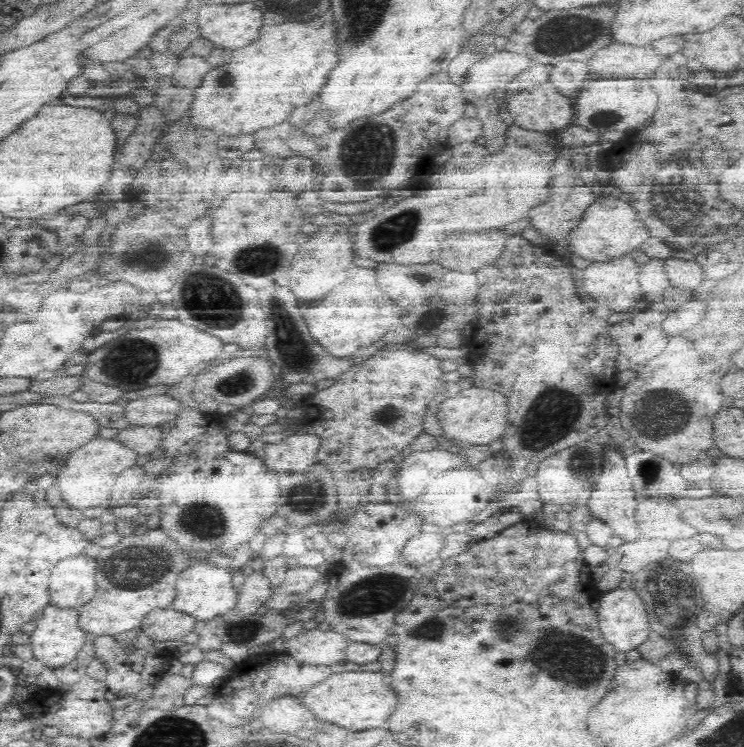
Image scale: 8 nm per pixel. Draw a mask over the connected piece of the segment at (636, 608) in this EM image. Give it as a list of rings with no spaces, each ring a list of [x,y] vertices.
[[[617,587],[613,590],[598,592],[593,603],[597,615],[598,630],[602,638],[608,644],[612,644],[616,650],[632,650],[648,638],[651,628],[647,611],[644,608],[644,603],[636,596],[634,590],[630,590],[629,587]]]

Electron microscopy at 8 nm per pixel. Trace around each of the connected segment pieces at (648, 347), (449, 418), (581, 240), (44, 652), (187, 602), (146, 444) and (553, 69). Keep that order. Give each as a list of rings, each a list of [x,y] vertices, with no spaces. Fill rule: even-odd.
[[[645,305],[635,312],[638,314],[630,320],[626,318],[624,322],[610,324],[608,334],[618,344],[620,354],[628,358],[632,371],[638,372],[648,360],[664,350],[668,338],[660,332],[662,314],[646,310]]]
[[[480,387],[464,389],[454,398],[448,398],[446,402],[439,405],[438,422],[445,436],[468,442],[468,444],[488,444],[496,438],[500,438],[506,430],[506,397],[484,390]]]
[[[612,196],[602,197],[590,204],[582,216],[582,220],[568,234],[565,254],[572,254],[590,262],[608,262],[610,258],[620,255],[631,255],[638,251],[639,246],[649,237],[644,224],[638,219],[638,214],[628,205],[628,202]]]
[[[49,603],[42,610],[42,616],[35,621],[36,628],[28,636],[33,656],[41,660],[50,669],[68,664],[75,658],[77,652],[84,646],[85,632],[78,627],[78,612],[76,608],[58,608]]]
[[[200,564],[190,565],[176,576],[176,596],[172,600],[171,606],[180,612],[184,612],[198,620],[202,627],[206,627],[212,621],[219,621],[222,615],[225,615],[236,606],[237,589],[231,583],[233,571],[221,566],[202,566]]]
[[[126,426],[120,427],[113,439],[138,455],[155,455],[160,438],[162,438],[162,432],[156,427]]]
[[[562,61],[546,69],[546,80],[553,89],[565,96],[575,96],[574,92],[582,88],[586,74],[588,74],[588,62]]]

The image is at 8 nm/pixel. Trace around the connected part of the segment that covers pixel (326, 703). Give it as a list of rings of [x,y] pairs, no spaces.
[[[340,672],[314,684],[302,696],[302,704],[320,720],[338,724],[350,730],[366,730],[380,726],[396,706],[392,690],[382,686],[382,676],[374,672]]]

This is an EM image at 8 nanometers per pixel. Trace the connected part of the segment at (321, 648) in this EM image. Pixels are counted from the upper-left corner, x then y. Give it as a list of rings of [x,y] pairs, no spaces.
[[[308,625],[287,641],[286,654],[306,664],[328,666],[344,662],[344,646],[348,640],[342,634]]]

